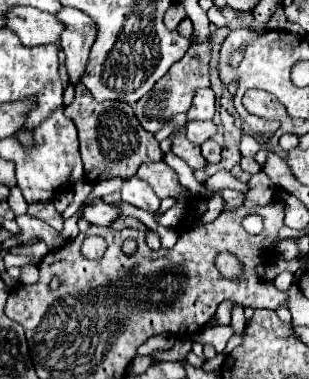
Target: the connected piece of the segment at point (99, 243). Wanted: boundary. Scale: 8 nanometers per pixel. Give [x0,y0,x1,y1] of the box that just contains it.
[81,236,106,259]

